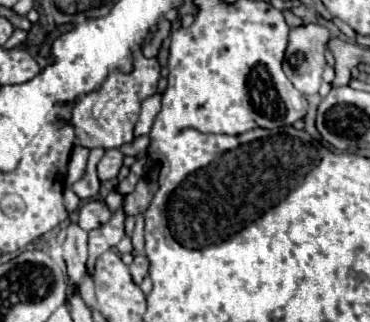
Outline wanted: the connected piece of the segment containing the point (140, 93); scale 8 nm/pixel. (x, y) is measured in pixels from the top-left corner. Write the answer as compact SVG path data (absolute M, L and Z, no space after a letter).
M133 51L133 73L125 75L125 73L111 73L103 85L85 95L83 99L79 99L73 105L73 115L71 115L71 125L75 129L75 137L79 139L81 147L87 149L119 149L123 143L131 143L133 141L133 127L139 119L139 109L143 99L151 97L157 93L157 81L159 81L159 63L157 59L147 59L143 57L141 51Z

